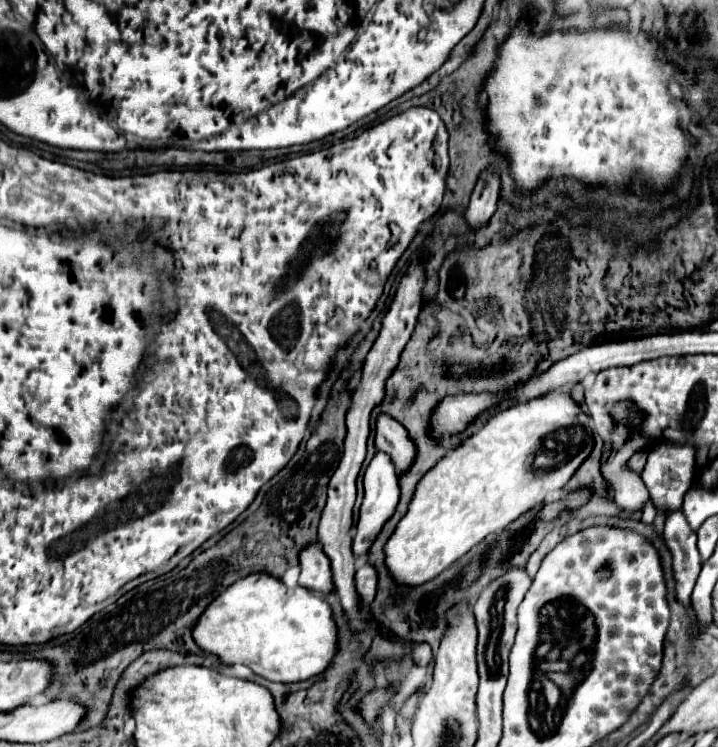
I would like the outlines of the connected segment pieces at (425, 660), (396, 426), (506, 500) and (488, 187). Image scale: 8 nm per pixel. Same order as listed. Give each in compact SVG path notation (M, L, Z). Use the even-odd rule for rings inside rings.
M416 643L412 645L412 655L418 665L428 665L432 661L432 649L428 643Z
M380 413L376 419L376 447L388 453L394 461L396 473L402 475L416 457L416 447L408 437L408 431L390 415Z
M568 389L532 399L528 403L514 403L506 411L496 413L478 433L464 439L460 447L456 447L418 481L406 515L398 521L394 533L384 545L388 575L396 585L408 587L434 579L488 535L502 531L518 515L542 503L548 493L562 489L580 463L590 455L592 447L594 437L590 417L572 401Z
M486 169L472 193L472 199L468 203L468 209L464 213L468 225L472 229L480 229L488 223L488 219L494 215L500 199L500 175L492 169Z

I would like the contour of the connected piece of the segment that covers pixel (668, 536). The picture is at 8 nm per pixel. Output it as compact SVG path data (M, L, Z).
M682 509L668 513L664 521L664 539L674 555L676 597L682 603L690 603L690 593L702 569L702 561L696 549L696 533L690 529Z

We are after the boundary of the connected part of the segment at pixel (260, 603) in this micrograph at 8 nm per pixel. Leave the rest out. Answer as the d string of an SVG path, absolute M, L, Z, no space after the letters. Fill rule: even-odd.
M252 573L238 579L238 583L232 583L232 587L226 587L220 593L220 599L214 599L214 603L204 609L204 615L200 615L196 627L192 629L192 637L200 649L216 655L220 663L244 663L256 675L282 683L304 681L320 675L328 669L336 653L336 625L332 621L330 605L322 599L322 595L306 587L290 589L268 573Z

